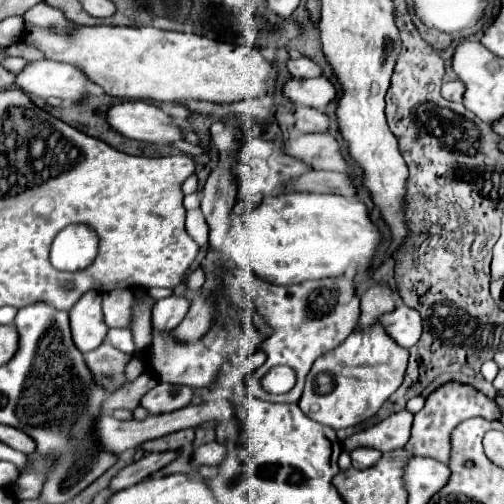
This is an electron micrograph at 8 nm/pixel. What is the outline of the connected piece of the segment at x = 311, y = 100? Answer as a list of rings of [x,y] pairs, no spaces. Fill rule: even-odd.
[[[291,77],[281,85],[281,93],[295,105],[305,105],[323,111],[327,103],[337,97],[337,87],[325,77],[315,77],[315,79]]]

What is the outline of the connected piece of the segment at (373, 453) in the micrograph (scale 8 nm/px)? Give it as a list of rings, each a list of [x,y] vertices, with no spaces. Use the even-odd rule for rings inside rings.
[[[357,447],[351,451],[351,459],[353,459],[353,467],[355,469],[369,469],[375,467],[379,463],[379,459],[383,457],[381,451],[373,449],[373,447]]]

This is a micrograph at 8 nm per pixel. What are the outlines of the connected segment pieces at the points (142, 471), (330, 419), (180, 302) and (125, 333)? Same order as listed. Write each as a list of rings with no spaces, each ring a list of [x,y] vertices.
[[[149,453],[149,455],[143,457],[141,461],[135,461],[135,463],[127,465],[125,469],[121,469],[121,471],[111,479],[109,489],[115,493],[115,491],[119,491],[119,489],[127,489],[127,487],[131,487],[131,485],[137,485],[139,481],[147,479],[147,477],[153,475],[155,471],[163,469],[165,465],[169,465],[177,455],[179,455],[179,453],[175,453],[175,455]]]
[[[377,281],[361,295],[361,315],[351,335],[333,351],[323,353],[307,375],[305,391],[299,401],[301,411],[331,429],[345,429],[373,417],[385,399],[403,383],[409,351],[403,349],[381,325],[381,315],[393,311],[401,301],[395,285]]]
[[[167,297],[155,303],[153,307],[153,329],[155,331],[173,331],[185,317],[189,301],[183,297]]]
[[[109,329],[107,333],[107,341],[117,347],[123,353],[133,355],[135,353],[135,345],[133,345],[133,335],[129,329]]]

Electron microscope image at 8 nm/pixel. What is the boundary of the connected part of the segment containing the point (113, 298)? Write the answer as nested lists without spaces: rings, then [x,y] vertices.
[[[115,289],[103,295],[103,315],[107,327],[129,327],[131,307],[135,303],[133,299],[131,289]]]

